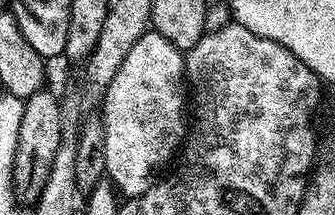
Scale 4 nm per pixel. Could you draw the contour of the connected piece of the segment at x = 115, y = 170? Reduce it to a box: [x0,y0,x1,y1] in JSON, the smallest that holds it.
[99,32,187,198]

